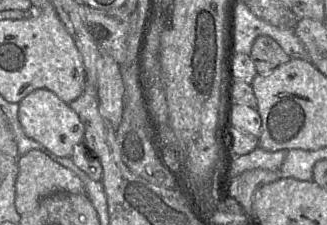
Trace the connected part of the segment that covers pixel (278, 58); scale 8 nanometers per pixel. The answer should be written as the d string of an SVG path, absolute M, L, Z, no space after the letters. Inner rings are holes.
M266 35L254 40L250 57L259 74L268 74L291 59L273 38Z

